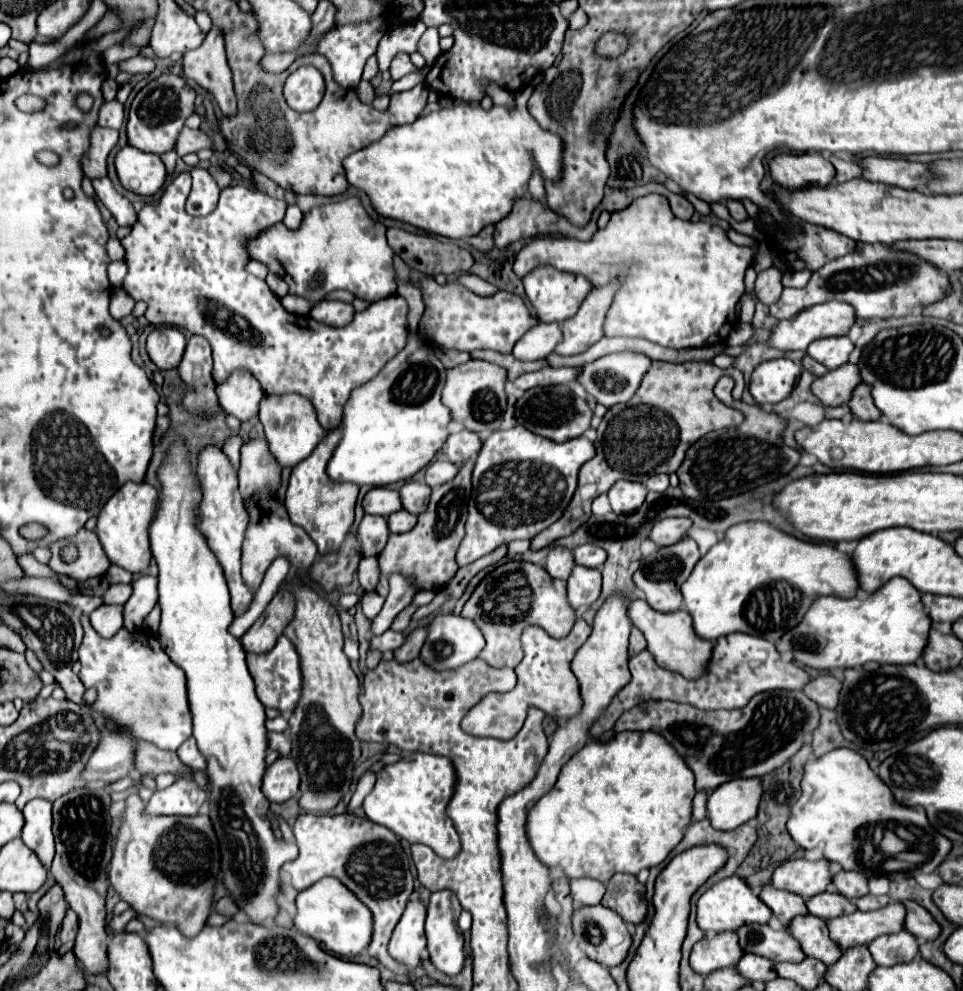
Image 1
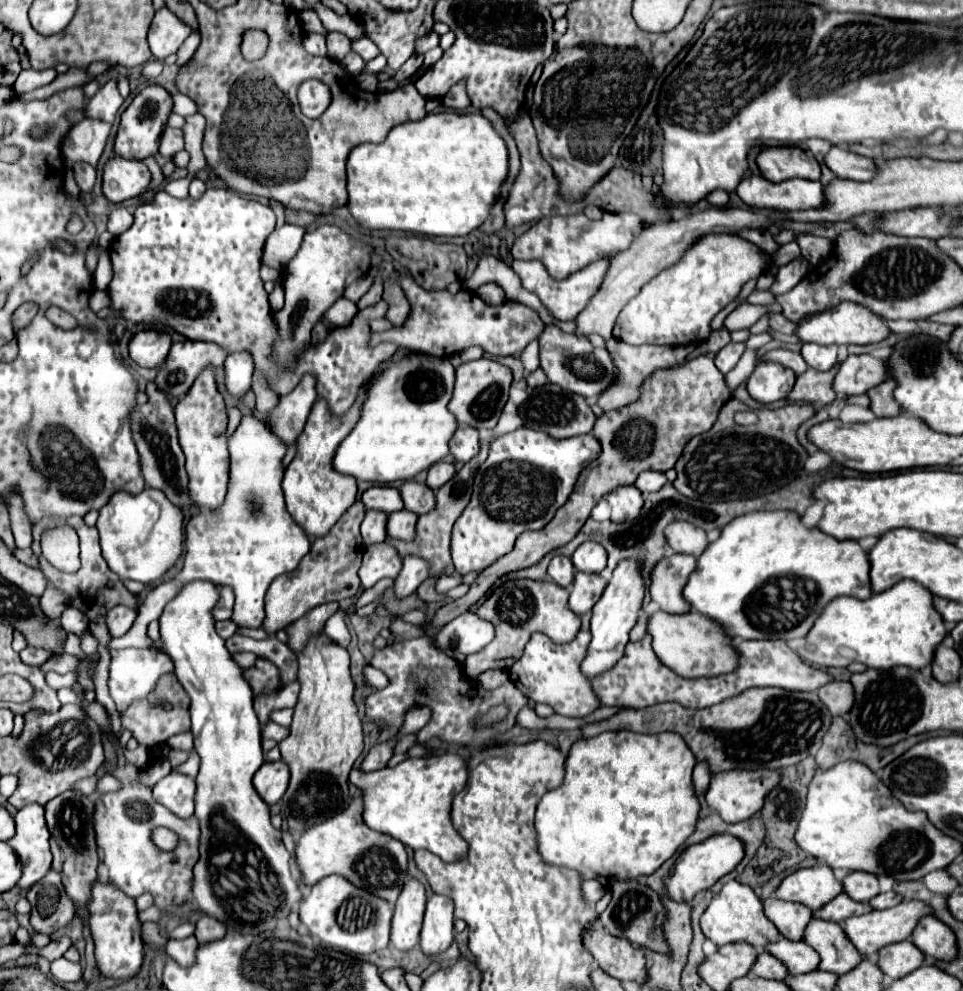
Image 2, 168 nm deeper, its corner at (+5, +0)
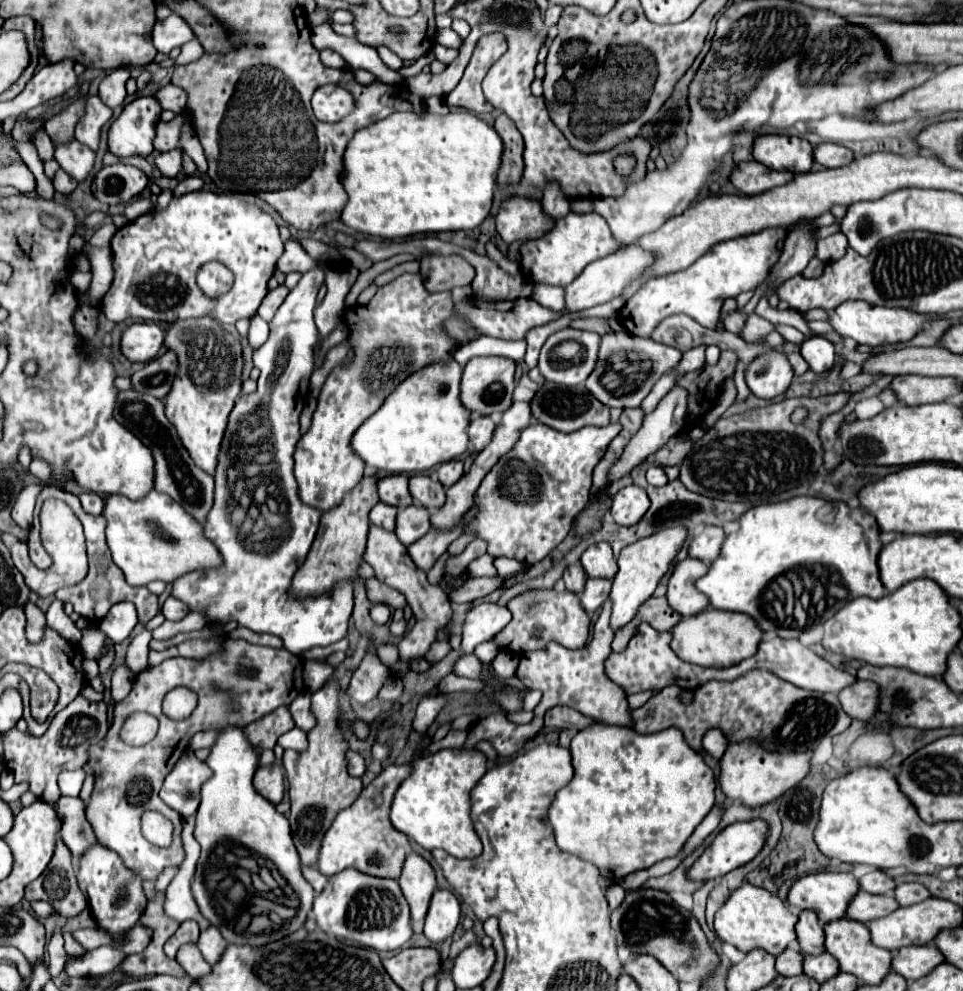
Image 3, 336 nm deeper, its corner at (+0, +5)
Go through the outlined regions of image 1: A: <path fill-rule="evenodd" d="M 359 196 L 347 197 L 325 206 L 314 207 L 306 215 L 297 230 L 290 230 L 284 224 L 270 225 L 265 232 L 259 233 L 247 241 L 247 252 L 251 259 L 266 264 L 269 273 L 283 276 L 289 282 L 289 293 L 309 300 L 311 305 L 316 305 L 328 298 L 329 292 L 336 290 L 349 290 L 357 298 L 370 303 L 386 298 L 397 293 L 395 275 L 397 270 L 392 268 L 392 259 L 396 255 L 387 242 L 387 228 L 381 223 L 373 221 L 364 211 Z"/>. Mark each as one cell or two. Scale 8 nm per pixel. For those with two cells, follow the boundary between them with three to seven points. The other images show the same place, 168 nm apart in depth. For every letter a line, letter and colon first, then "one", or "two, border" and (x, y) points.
A: one

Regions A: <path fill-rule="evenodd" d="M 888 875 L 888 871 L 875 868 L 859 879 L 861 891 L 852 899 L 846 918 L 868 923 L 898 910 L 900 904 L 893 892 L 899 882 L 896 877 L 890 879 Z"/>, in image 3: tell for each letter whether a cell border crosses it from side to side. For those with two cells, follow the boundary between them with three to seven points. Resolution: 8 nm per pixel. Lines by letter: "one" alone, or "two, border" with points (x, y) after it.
A: two, border (861, 890), (874, 894), (892, 894)

